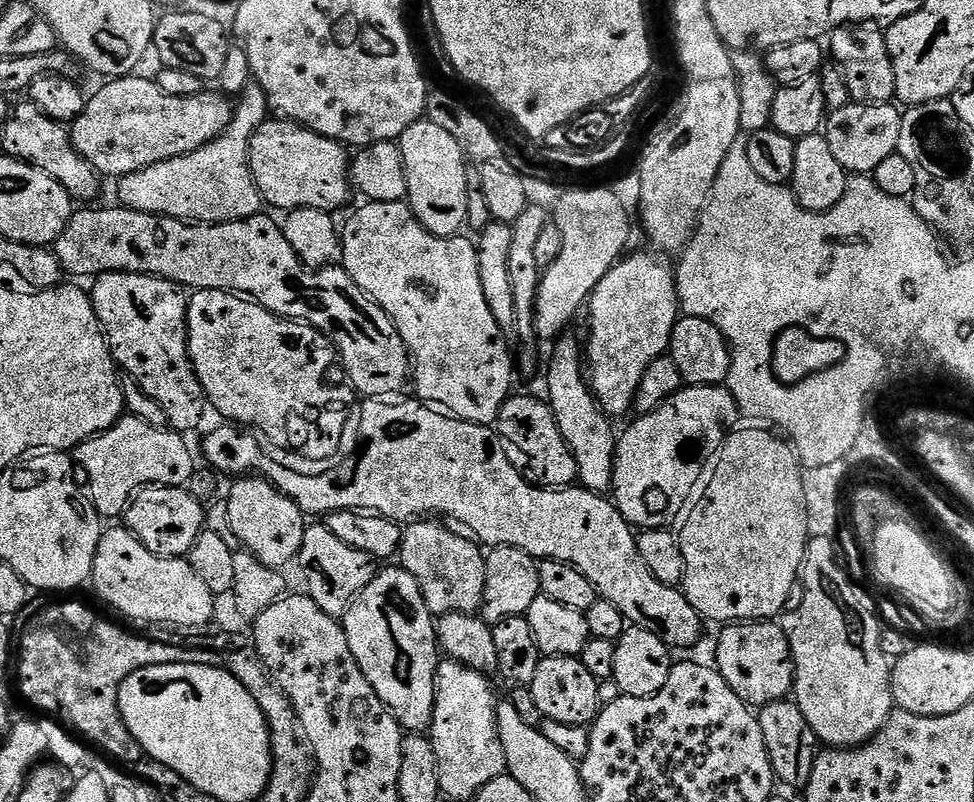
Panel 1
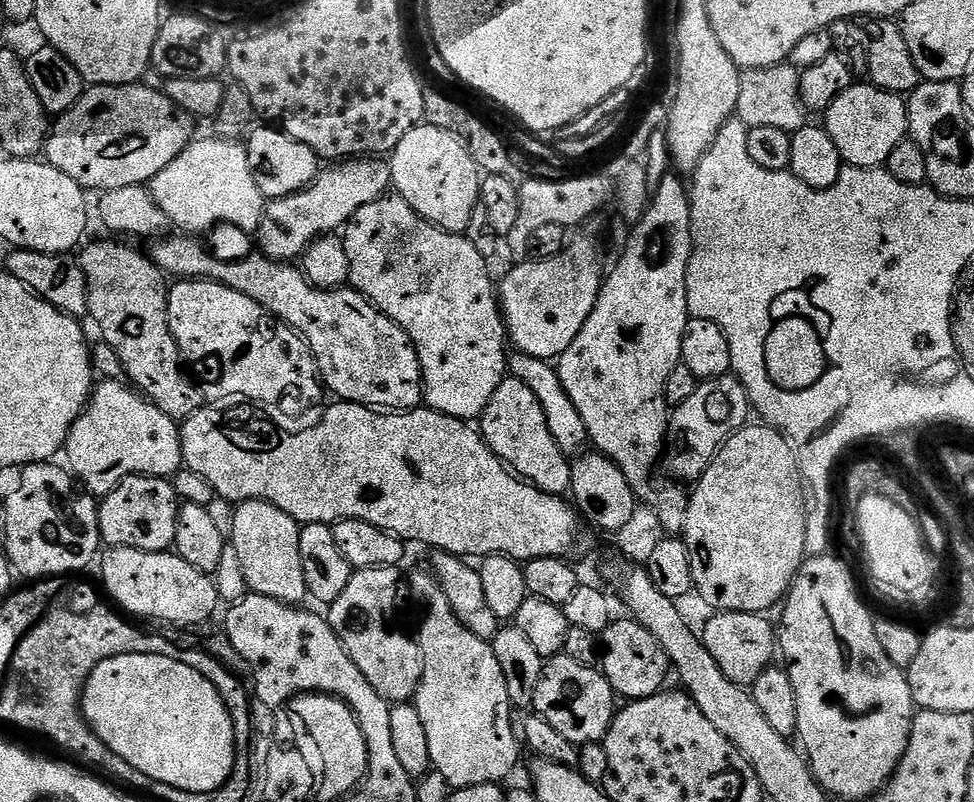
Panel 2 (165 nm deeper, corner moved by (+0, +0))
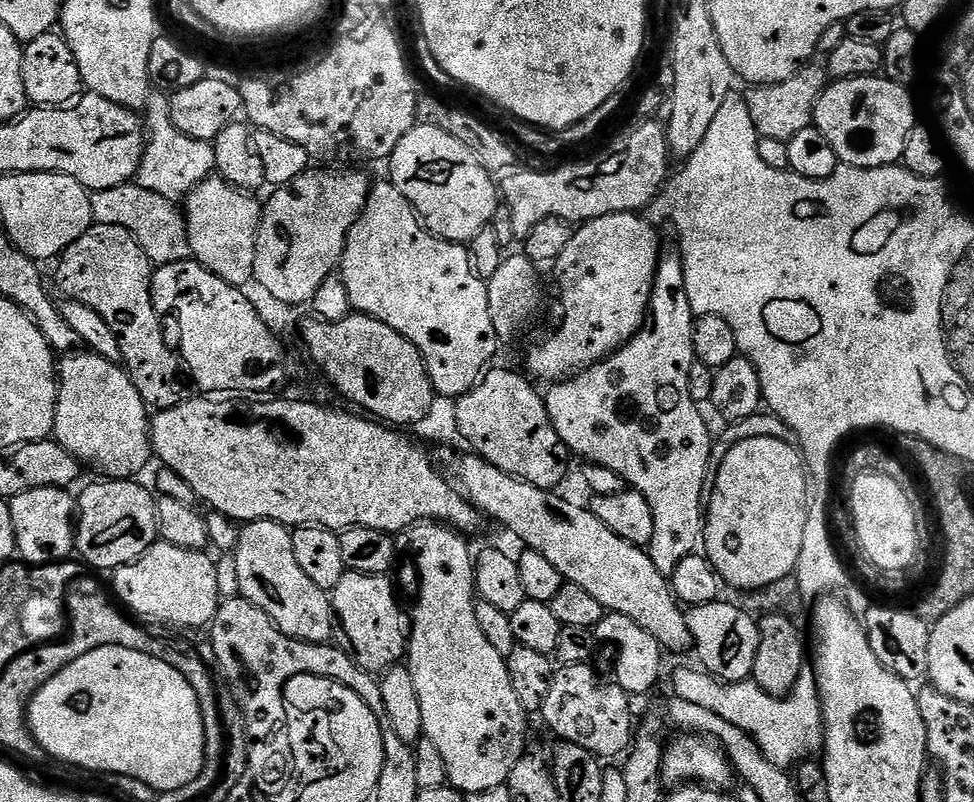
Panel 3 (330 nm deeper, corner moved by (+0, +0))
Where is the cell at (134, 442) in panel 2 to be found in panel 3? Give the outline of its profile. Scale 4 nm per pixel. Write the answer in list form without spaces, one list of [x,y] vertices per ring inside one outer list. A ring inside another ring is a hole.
[[[84,350],[79,354],[68,354],[59,361],[58,364],[58,391],[56,394],[56,417],[54,418],[54,426],[52,427],[54,439],[57,444],[61,444],[66,451],[69,452],[74,459],[80,461],[81,465],[93,468],[96,472],[101,472],[99,475],[104,478],[114,480],[122,480],[125,478],[139,477],[139,472],[148,464],[148,459],[151,461],[154,456],[152,446],[152,433],[150,431],[150,409],[148,405],[142,402],[142,398],[138,394],[138,390],[134,386],[134,382],[128,376],[127,371],[119,363],[107,360],[101,356],[93,354],[91,351]]]

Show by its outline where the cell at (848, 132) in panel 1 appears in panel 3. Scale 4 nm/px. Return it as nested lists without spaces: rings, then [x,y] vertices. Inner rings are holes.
[[[880,74],[855,76],[849,80],[829,83],[818,98],[812,115],[814,127],[830,142],[837,161],[850,168],[886,168],[895,165],[902,154],[906,134],[918,122],[918,109],[913,93],[905,85],[889,80]]]

